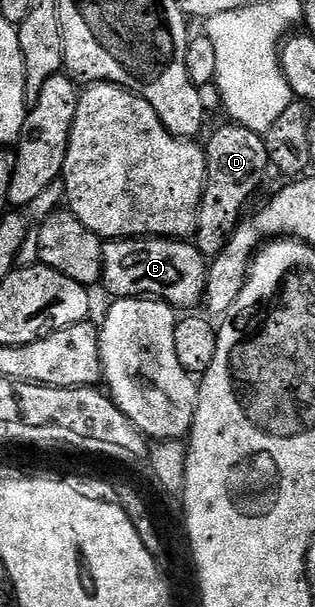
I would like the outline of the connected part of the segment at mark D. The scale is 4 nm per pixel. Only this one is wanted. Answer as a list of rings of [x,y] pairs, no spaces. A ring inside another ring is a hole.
[[[225,122],[225,125],[210,138],[209,144],[204,145],[204,150],[207,158],[207,182],[205,183],[205,193],[201,199],[201,209],[197,212],[195,243],[202,256],[212,258],[218,256],[227,246],[231,234],[243,219],[241,211],[248,206],[249,199],[256,194],[257,187],[264,182],[265,171],[270,171],[271,165],[264,135],[255,130],[247,130],[242,124]]]

